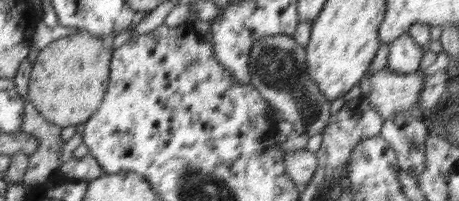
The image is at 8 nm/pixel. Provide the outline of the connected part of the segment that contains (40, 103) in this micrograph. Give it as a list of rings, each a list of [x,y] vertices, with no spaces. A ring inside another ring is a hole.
[[[78,31],[75,34],[59,38],[42,48],[32,65],[27,97],[34,104],[36,111],[48,123],[66,126],[88,122],[98,110],[110,82],[110,59],[114,49],[112,45],[104,44],[104,39],[92,36],[89,32]]]

